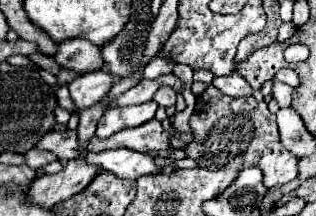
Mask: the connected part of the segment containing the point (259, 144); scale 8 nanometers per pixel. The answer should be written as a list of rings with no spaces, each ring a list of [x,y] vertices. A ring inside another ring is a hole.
[[[209,85],[205,93],[197,97],[195,103],[195,113],[191,115],[191,127],[193,127],[193,141],[185,147],[187,157],[195,159],[201,167],[207,169],[247,169],[247,167],[259,167],[265,173],[265,185],[267,187],[277,187],[293,181],[299,175],[297,159],[283,147],[279,141],[279,131],[275,123],[275,115],[267,109],[267,103],[261,101],[257,103],[253,97],[227,97],[223,95],[217,87]]]

